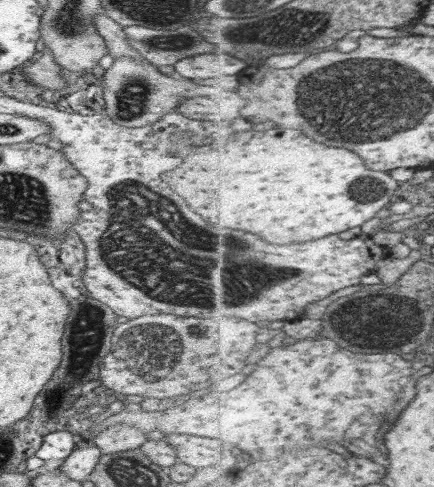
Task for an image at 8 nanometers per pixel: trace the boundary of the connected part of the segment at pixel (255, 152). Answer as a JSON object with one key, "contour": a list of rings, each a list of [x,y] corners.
{"contour":[[[273,128],[273,130],[265,130],[265,132],[239,132],[235,136],[231,136],[229,144],[209,144],[207,152],[201,154],[193,154],[187,156],[175,170],[169,172],[167,178],[169,186],[175,186],[171,190],[175,190],[185,202],[189,202],[189,208],[199,214],[205,222],[213,224],[213,226],[227,226],[227,228],[235,228],[235,230],[245,230],[245,232],[255,232],[261,238],[265,238],[267,242],[307,242],[311,238],[323,238],[329,234],[337,234],[337,232],[345,232],[349,228],[357,228],[361,224],[365,224],[367,220],[375,218],[379,210],[391,204],[391,198],[395,198],[395,194],[399,194],[400,182],[395,181],[387,172],[377,172],[371,170],[365,163],[363,158],[359,158],[355,152],[349,152],[345,148],[329,148],[325,144],[313,142],[311,138],[307,138],[305,134],[299,134],[299,130],[281,130],[281,128]]]}

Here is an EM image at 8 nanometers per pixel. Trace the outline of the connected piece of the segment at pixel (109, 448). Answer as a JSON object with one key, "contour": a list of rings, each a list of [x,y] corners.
{"contour":[[[113,423],[113,426],[95,435],[93,443],[97,445],[101,455],[107,455],[139,448],[145,440],[145,432],[140,432],[127,423]]]}

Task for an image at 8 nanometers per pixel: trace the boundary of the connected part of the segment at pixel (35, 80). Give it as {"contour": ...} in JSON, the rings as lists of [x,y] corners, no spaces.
{"contour":[[[43,54],[33,63],[19,69],[33,86],[47,88],[47,90],[65,88],[62,70],[52,61],[52,56],[49,54]]]}

